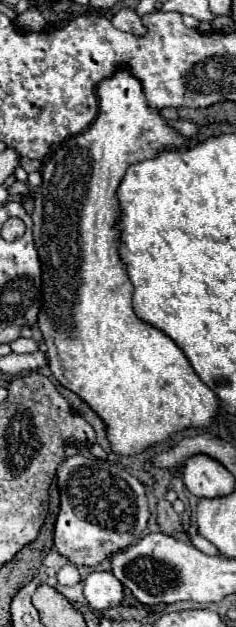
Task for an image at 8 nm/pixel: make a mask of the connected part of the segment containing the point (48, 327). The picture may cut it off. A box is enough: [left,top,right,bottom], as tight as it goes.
[33,67,219,455]

